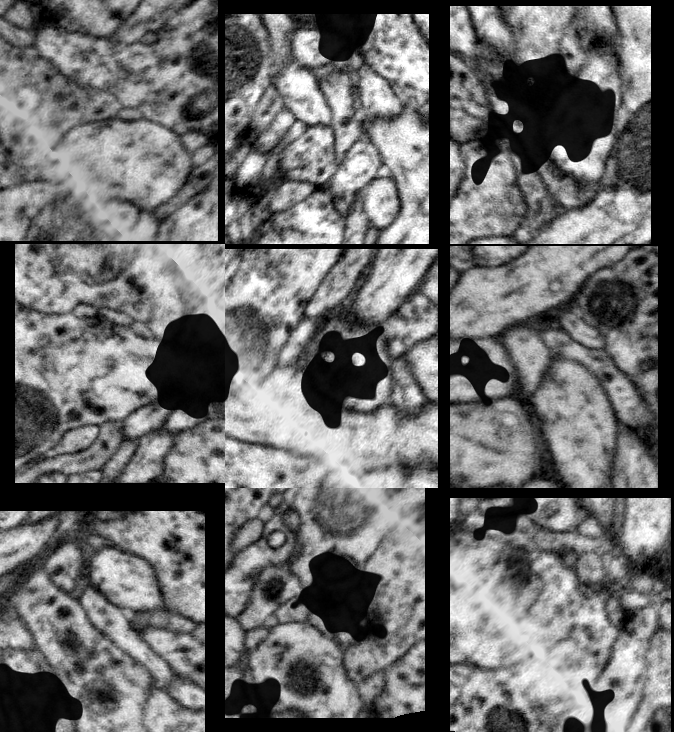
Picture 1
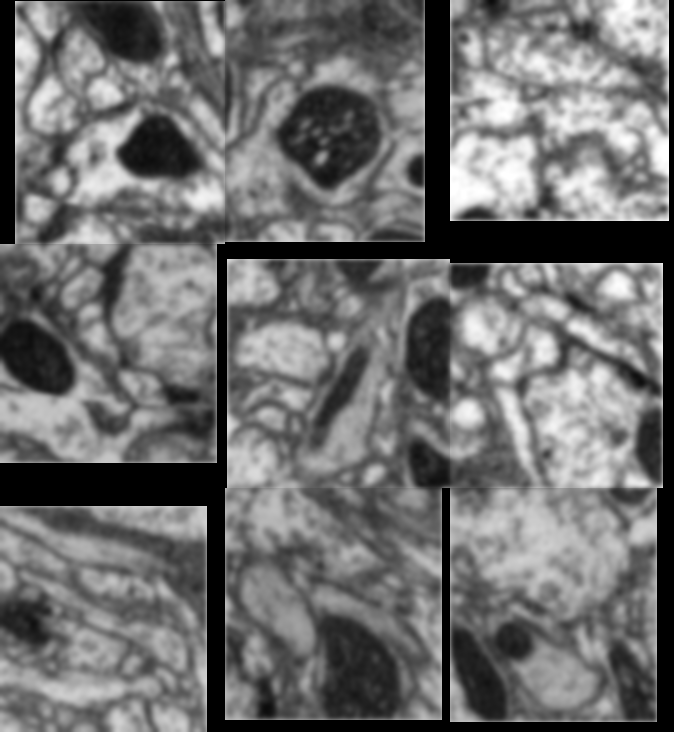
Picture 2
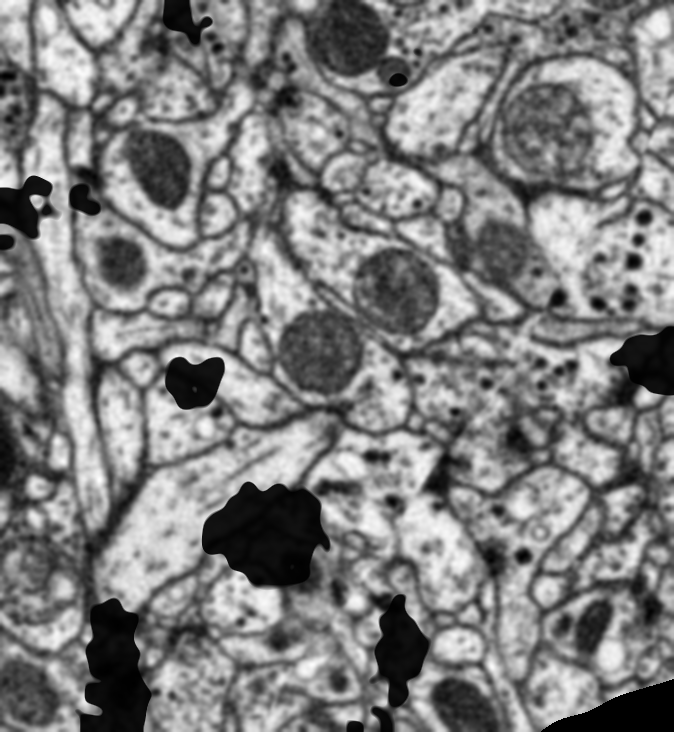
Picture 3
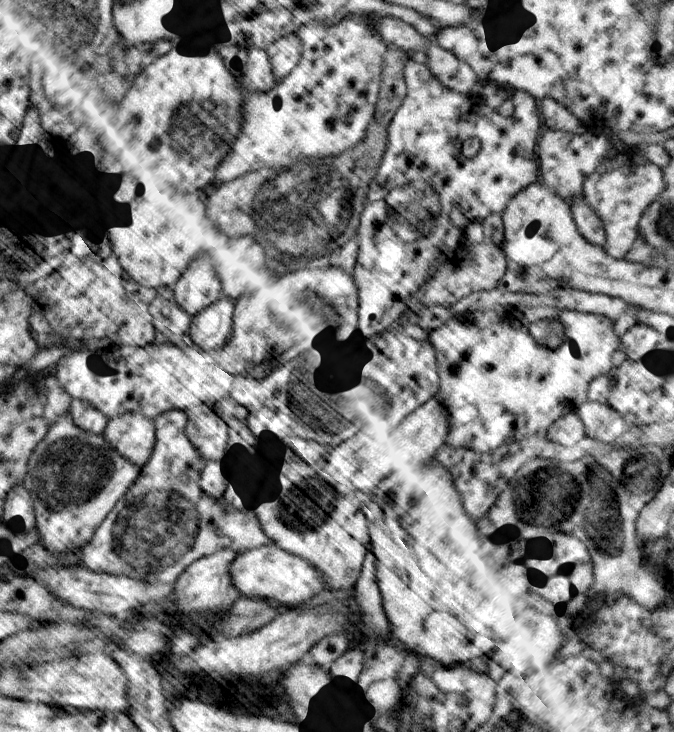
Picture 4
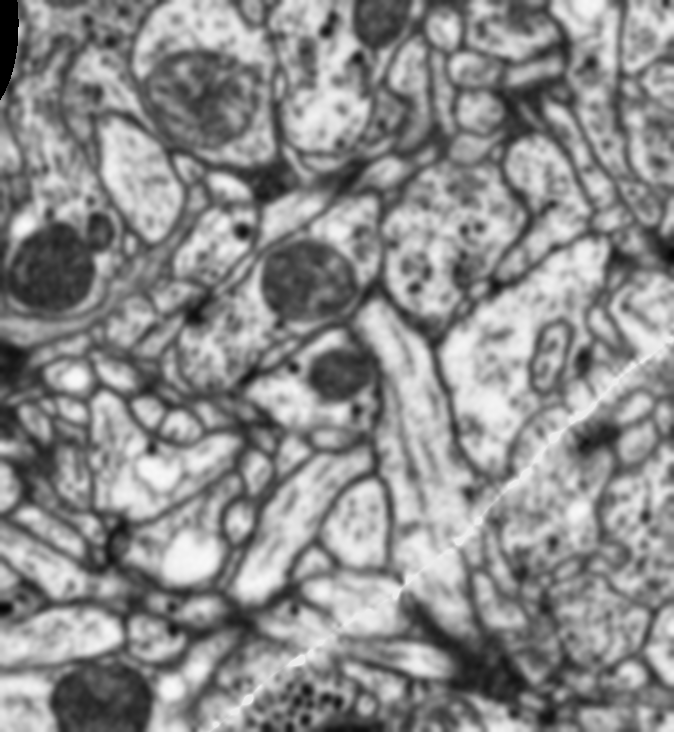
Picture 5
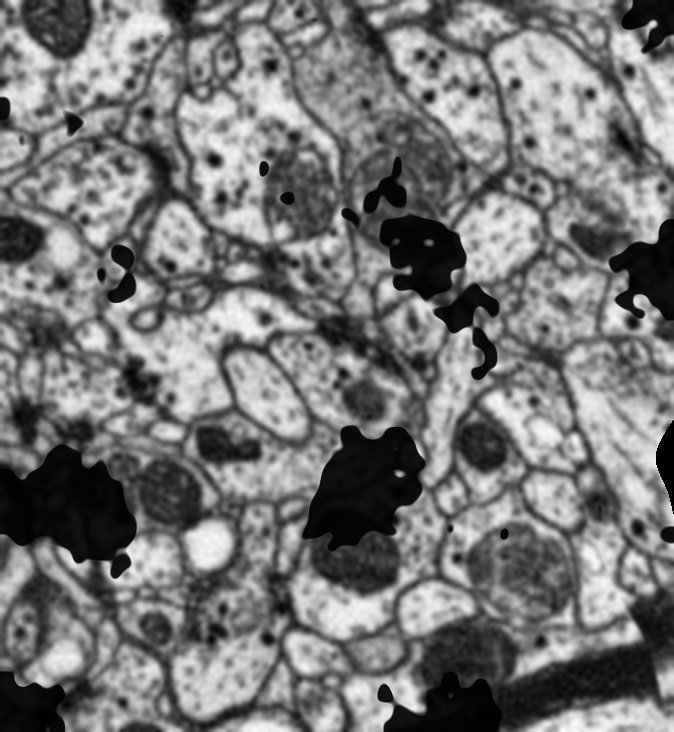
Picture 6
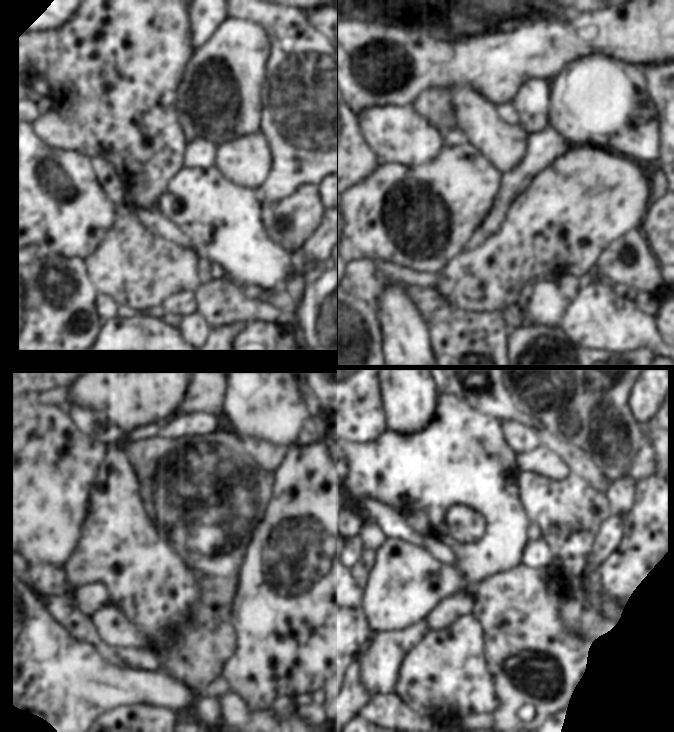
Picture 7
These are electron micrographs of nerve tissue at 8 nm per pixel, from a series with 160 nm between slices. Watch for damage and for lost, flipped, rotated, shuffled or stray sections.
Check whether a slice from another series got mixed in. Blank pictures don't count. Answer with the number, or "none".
2

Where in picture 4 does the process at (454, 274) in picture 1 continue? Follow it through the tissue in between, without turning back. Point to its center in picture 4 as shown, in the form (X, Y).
(204, 429)

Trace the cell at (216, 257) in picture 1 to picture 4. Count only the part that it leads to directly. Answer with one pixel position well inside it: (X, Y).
(196, 288)

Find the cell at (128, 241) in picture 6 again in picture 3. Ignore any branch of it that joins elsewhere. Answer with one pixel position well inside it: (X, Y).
(560, 555)

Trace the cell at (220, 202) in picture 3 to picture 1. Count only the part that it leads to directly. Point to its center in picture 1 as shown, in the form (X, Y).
(382, 202)

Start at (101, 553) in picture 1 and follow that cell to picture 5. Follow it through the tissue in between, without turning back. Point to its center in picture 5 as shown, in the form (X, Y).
(534, 168)

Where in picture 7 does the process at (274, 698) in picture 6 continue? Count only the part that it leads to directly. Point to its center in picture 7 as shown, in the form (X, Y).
(541, 147)

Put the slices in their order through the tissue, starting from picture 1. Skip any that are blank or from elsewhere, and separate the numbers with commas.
1, 5, 3, 4, 7, 6

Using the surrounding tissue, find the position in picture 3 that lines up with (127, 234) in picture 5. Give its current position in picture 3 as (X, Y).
(399, 102)

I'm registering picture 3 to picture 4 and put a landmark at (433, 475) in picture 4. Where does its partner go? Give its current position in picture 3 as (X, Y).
(289, 454)

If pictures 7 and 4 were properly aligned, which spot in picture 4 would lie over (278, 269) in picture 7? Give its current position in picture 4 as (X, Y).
(207, 370)

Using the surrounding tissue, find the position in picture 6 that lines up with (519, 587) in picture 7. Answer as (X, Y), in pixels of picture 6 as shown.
(70, 297)

